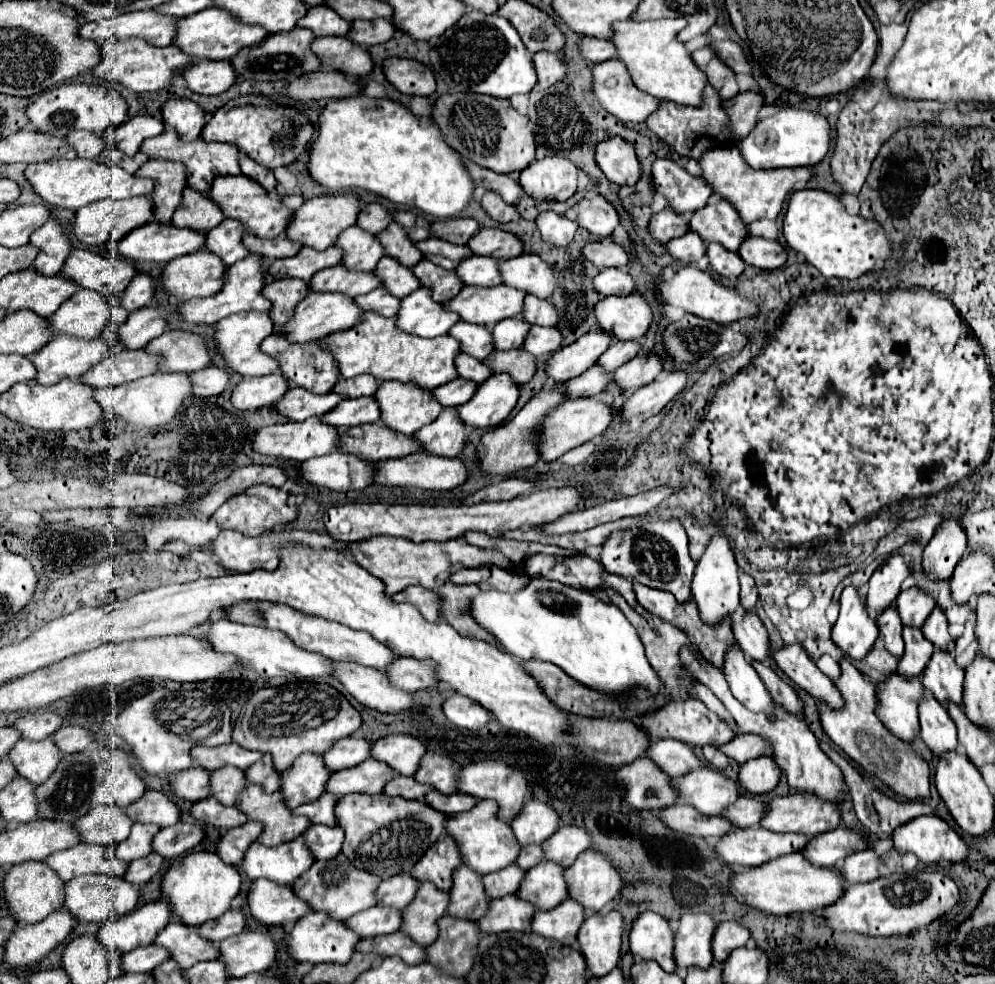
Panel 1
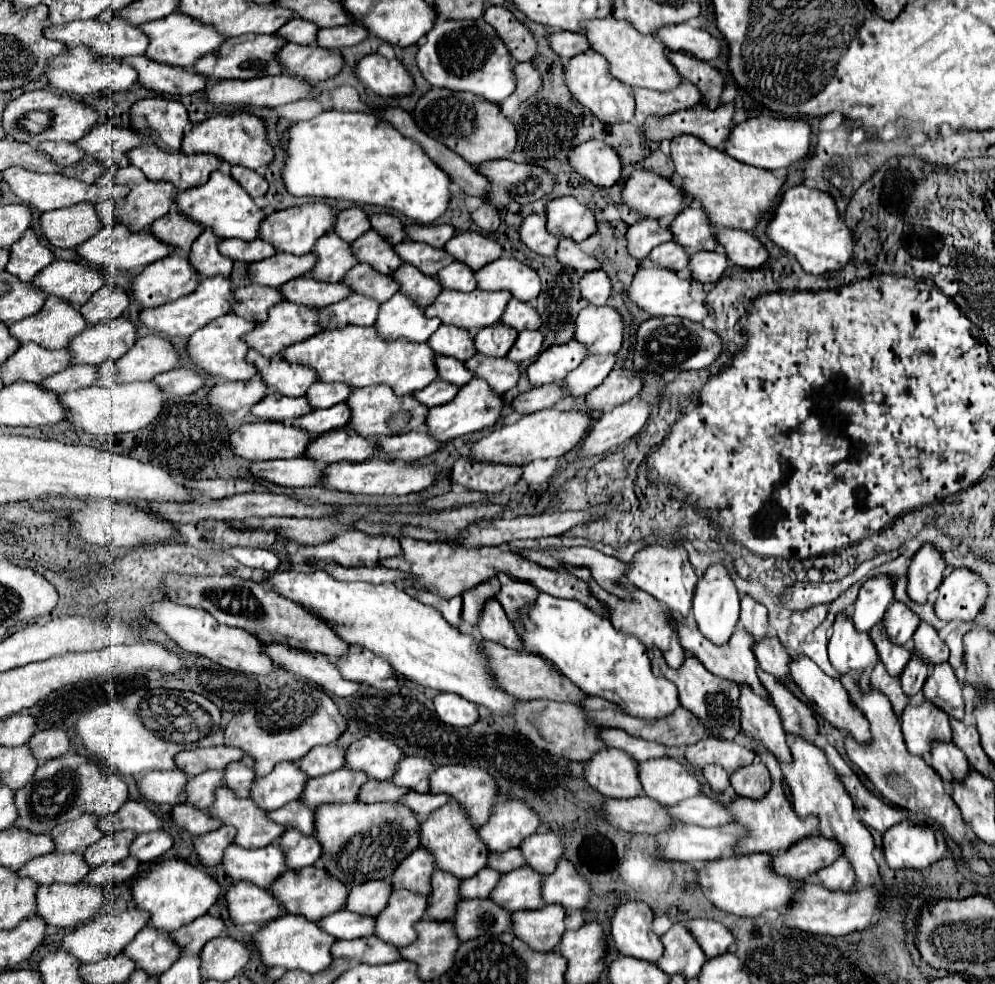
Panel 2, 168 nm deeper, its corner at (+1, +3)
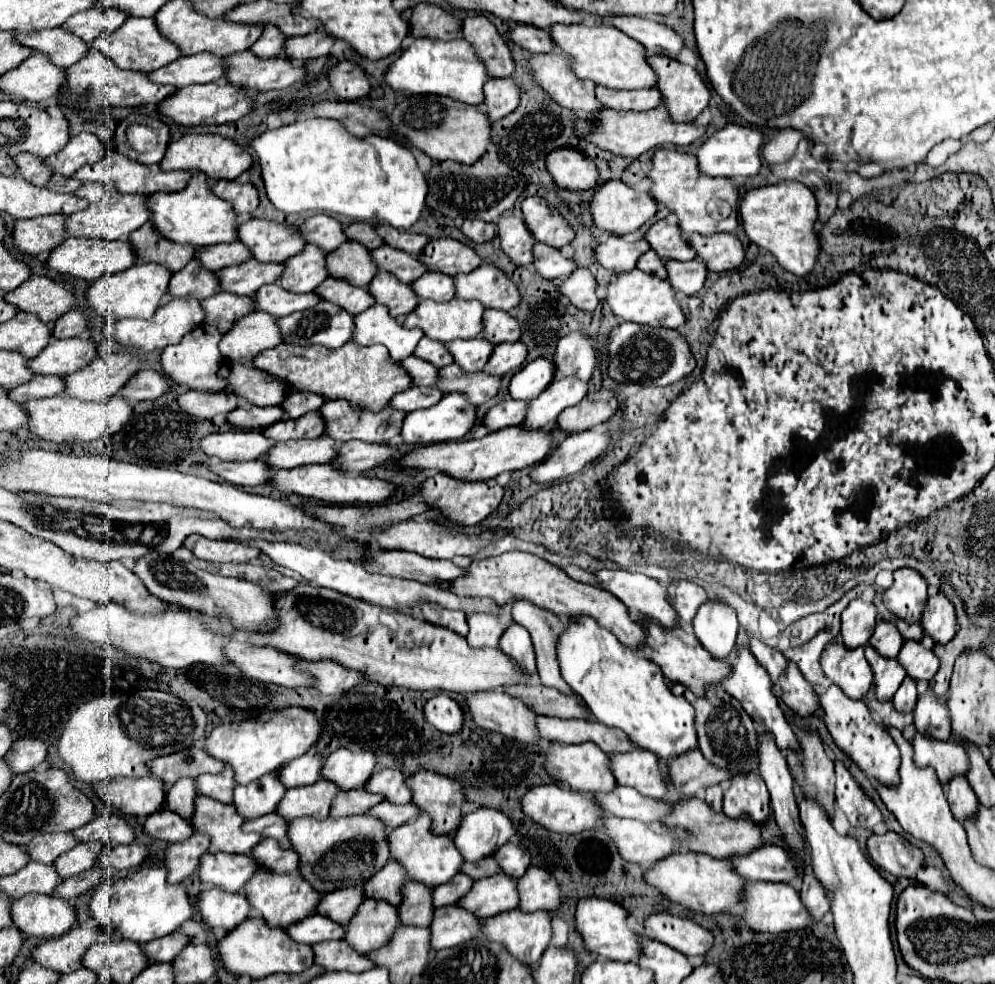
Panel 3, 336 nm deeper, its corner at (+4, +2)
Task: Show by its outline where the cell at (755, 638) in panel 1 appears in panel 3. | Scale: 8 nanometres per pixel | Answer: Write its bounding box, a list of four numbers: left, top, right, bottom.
[774,661,818,715]

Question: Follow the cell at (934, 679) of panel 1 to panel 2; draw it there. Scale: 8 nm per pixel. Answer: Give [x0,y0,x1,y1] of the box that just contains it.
[923,662,965,720]

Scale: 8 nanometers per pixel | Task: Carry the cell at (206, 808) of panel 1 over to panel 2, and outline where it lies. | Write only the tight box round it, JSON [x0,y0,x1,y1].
[169,804,221,834]

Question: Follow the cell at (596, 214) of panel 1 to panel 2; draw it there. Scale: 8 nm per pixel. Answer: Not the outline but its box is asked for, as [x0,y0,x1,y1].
[545,196,597,242]

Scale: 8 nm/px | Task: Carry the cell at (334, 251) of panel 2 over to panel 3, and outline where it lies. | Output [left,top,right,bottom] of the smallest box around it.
[280,243,330,291]

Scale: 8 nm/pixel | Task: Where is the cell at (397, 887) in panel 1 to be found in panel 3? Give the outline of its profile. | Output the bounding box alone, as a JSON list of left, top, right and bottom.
[320,887,364,925]

